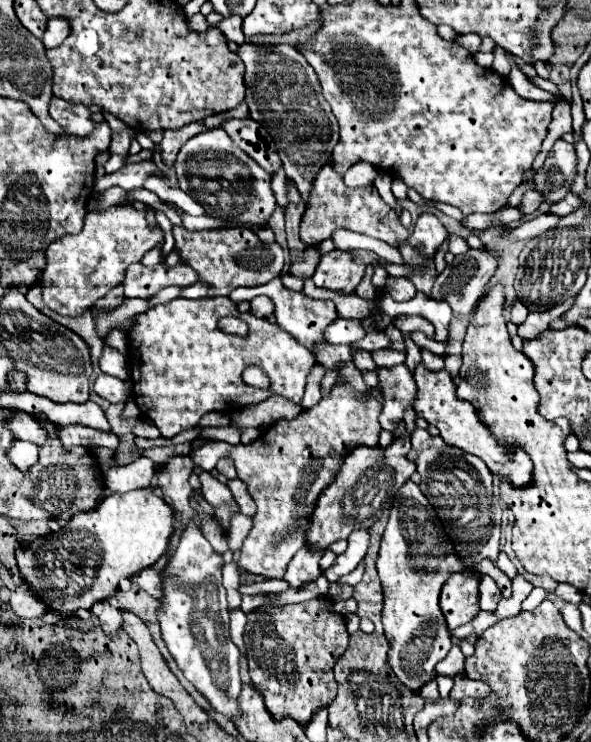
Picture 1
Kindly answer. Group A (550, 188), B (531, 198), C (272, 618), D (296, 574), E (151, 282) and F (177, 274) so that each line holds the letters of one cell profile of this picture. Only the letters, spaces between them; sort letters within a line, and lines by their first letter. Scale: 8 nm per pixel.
A
B
C
D
E F

